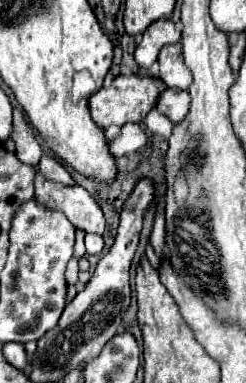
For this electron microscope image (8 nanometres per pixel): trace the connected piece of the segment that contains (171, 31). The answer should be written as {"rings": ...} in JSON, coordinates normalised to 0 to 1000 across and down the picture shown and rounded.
{"rings":[[[659,47],[659,52],[610,63],[602,78],[577,89],[577,99],[553,120],[553,136],[545,136],[561,172],[569,178],[618,172],[642,151],[650,125],[675,115],[707,115],[724,104],[732,104],[732,78],[715,73],[715,63],[699,52]]]}

